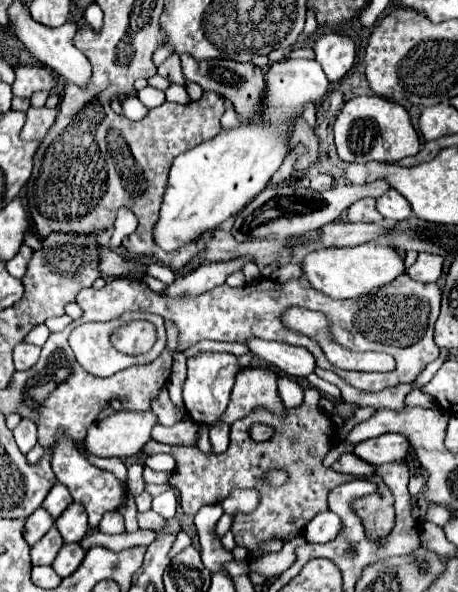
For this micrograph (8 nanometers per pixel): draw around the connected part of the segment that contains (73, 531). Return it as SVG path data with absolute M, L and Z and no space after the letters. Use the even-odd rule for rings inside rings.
M71 502L55 524L65 542L79 542L87 534L87 512L83 512L81 504Z

